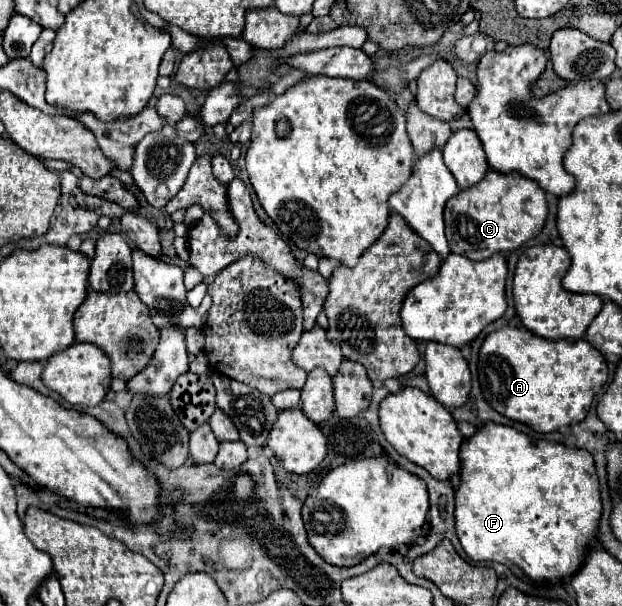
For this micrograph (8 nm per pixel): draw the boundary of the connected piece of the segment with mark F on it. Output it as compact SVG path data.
M484 423L484 427L480 425L472 437L464 439L464 443L460 447L460 485L454 493L454 501L456 501L456 511L454 511L456 535L462 543L462 549L466 551L466 555L472 561L498 561L498 563L508 565L510 571L516 575L526 575L534 581L550 581L550 583L570 577L572 571L576 571L582 565L584 553L586 553L590 541L596 539L596 527L598 527L598 519L600 519L600 511L602 511L594 459L586 449L576 449L576 447L568 447L564 443L552 443L552 441L544 441L544 439L532 441L526 433L522 433L514 427L508 427L508 425L500 425L500 423Z

